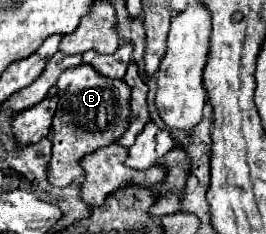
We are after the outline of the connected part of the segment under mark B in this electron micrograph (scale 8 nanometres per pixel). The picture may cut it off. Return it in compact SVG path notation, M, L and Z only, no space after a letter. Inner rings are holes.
M136 62L128 66L124 80L110 80L98 76L98 72L90 68L90 64L68 68L60 76L56 84L56 92L58 92L58 108L52 122L52 160L48 164L48 180L52 186L62 188L72 182L80 182L84 176L84 170L80 166L82 156L92 154L94 150L108 146L112 142L130 148L136 136L142 132L142 128L150 122L148 104L146 104L148 86L140 78ZM128 86L132 88L132 100ZM130 106L132 106L132 116L130 116Z

